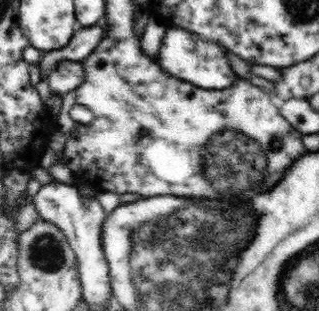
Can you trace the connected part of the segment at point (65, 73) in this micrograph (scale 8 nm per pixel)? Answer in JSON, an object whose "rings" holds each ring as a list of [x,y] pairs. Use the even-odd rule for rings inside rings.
{"rings":[[[59,61],[47,74],[47,81],[52,93],[59,95],[79,87],[85,77],[82,61]]]}

